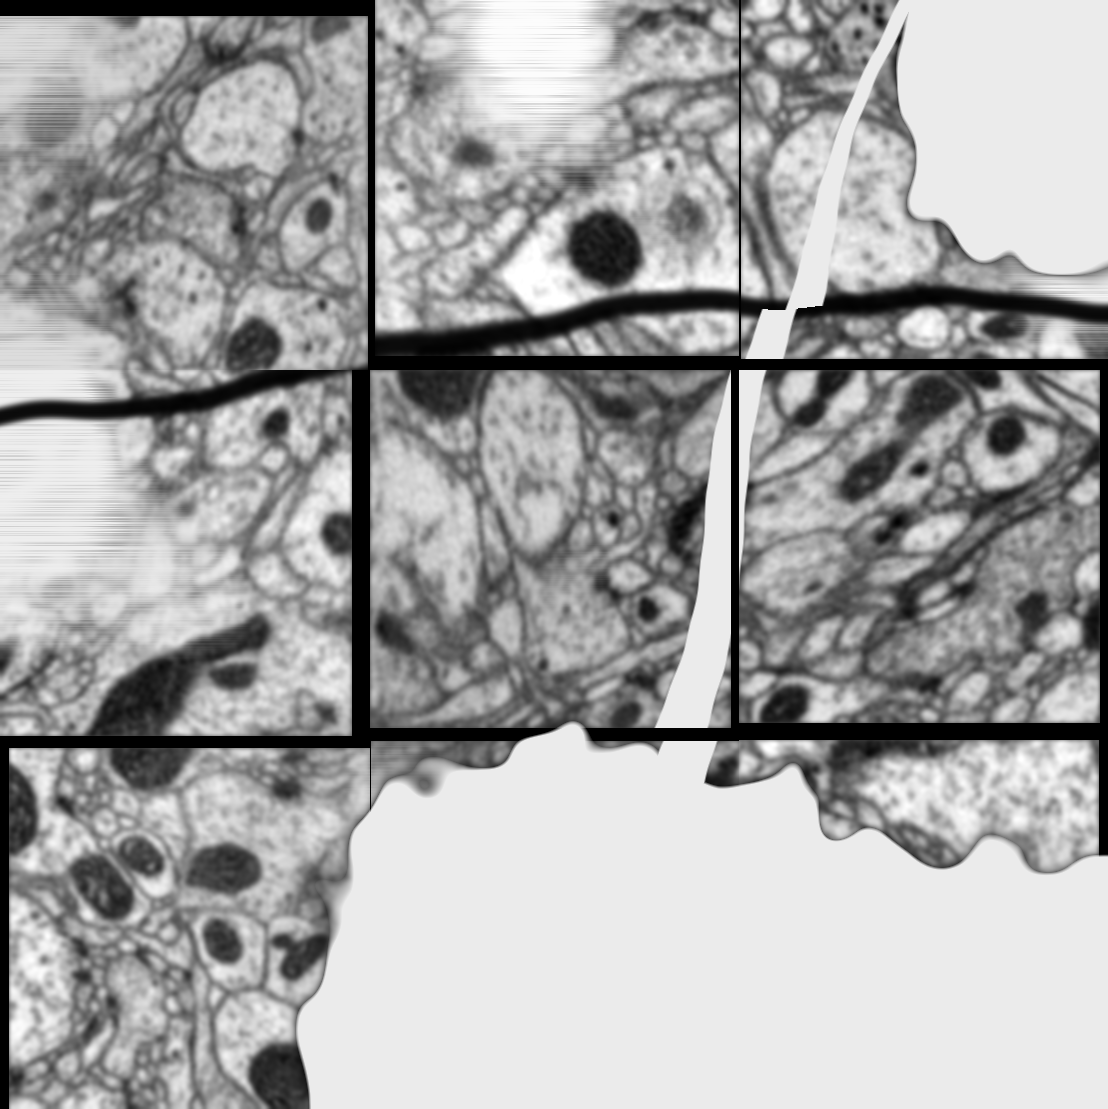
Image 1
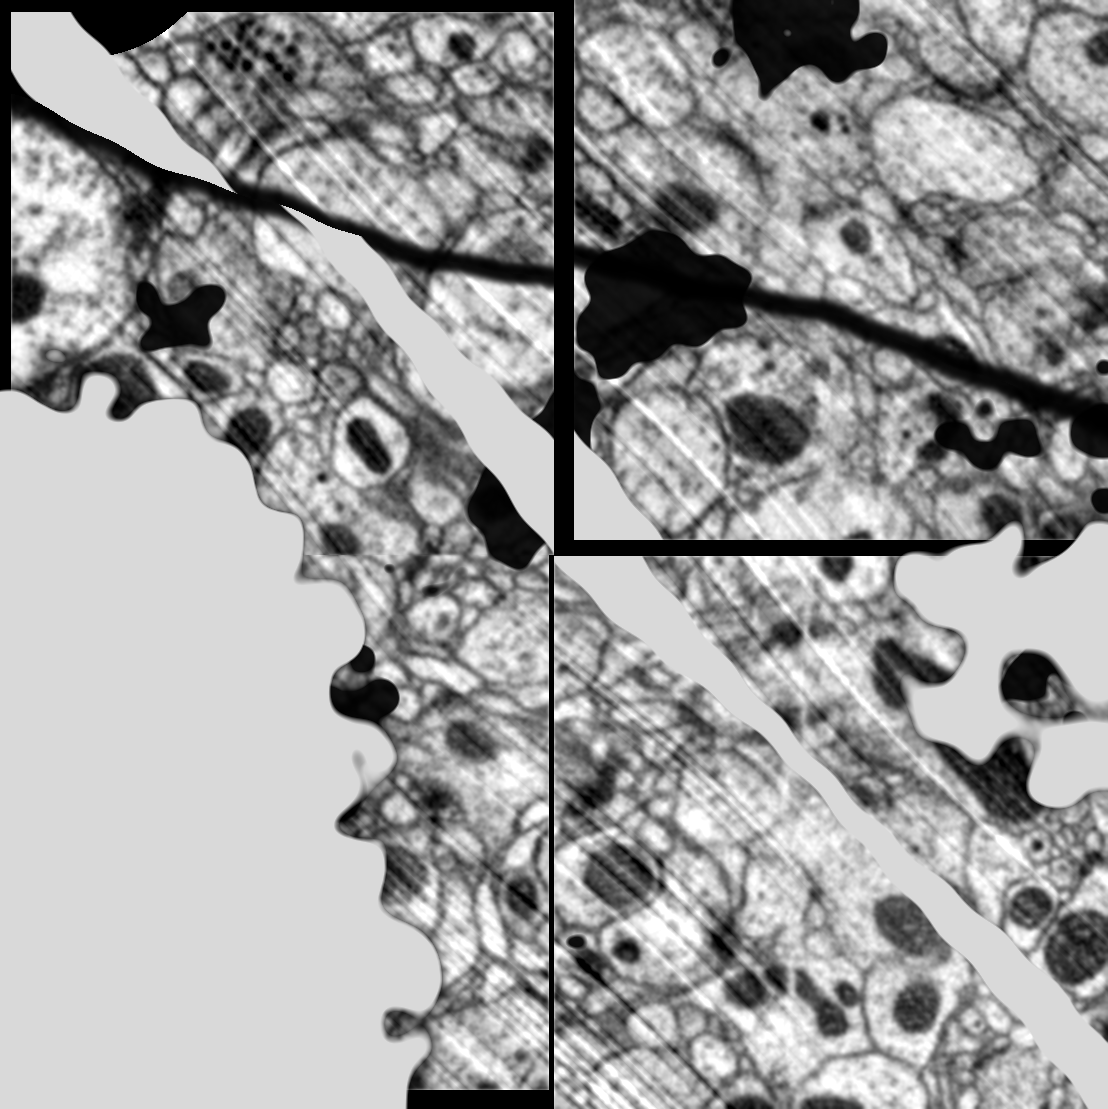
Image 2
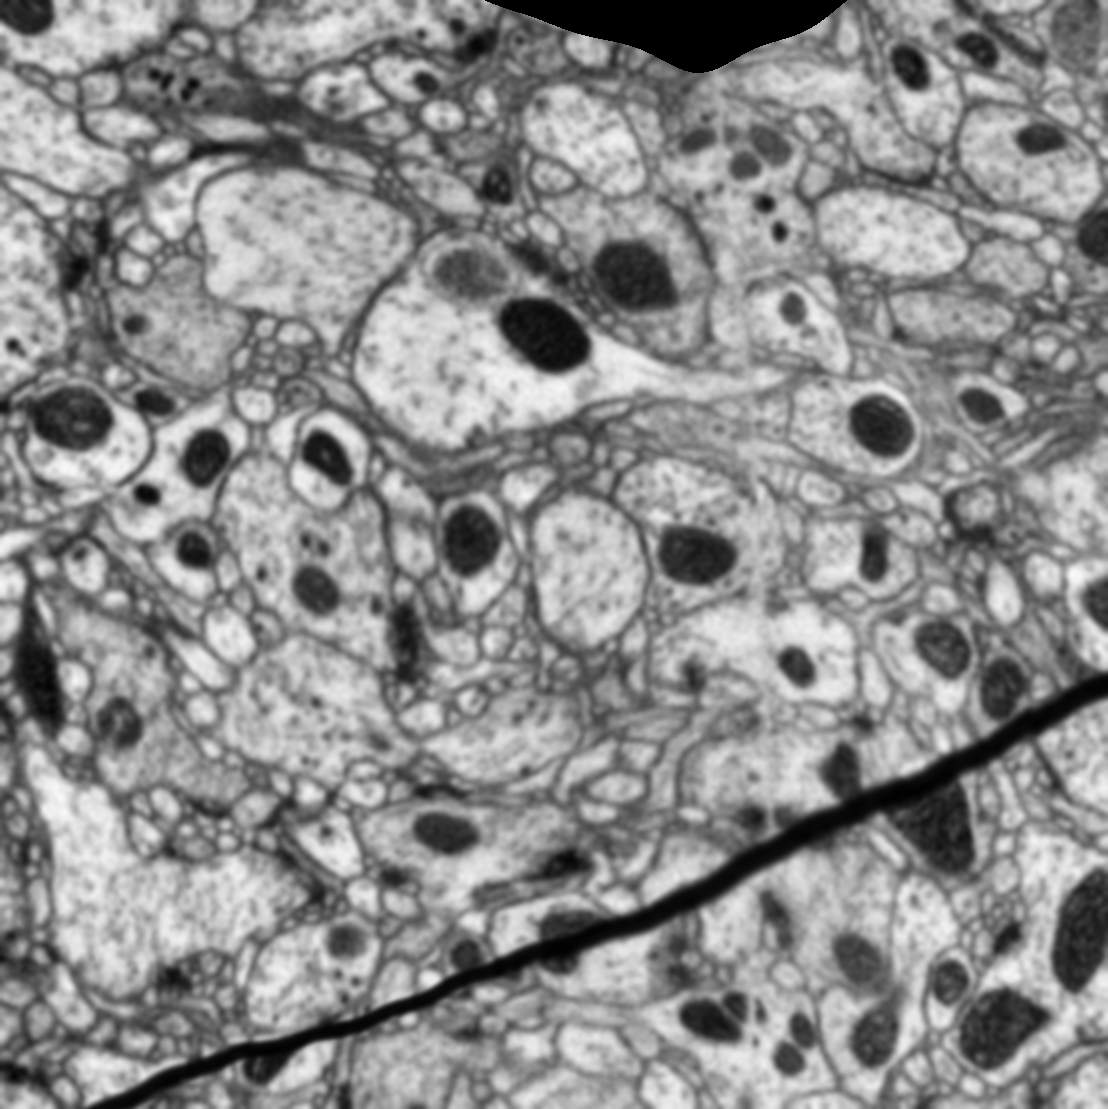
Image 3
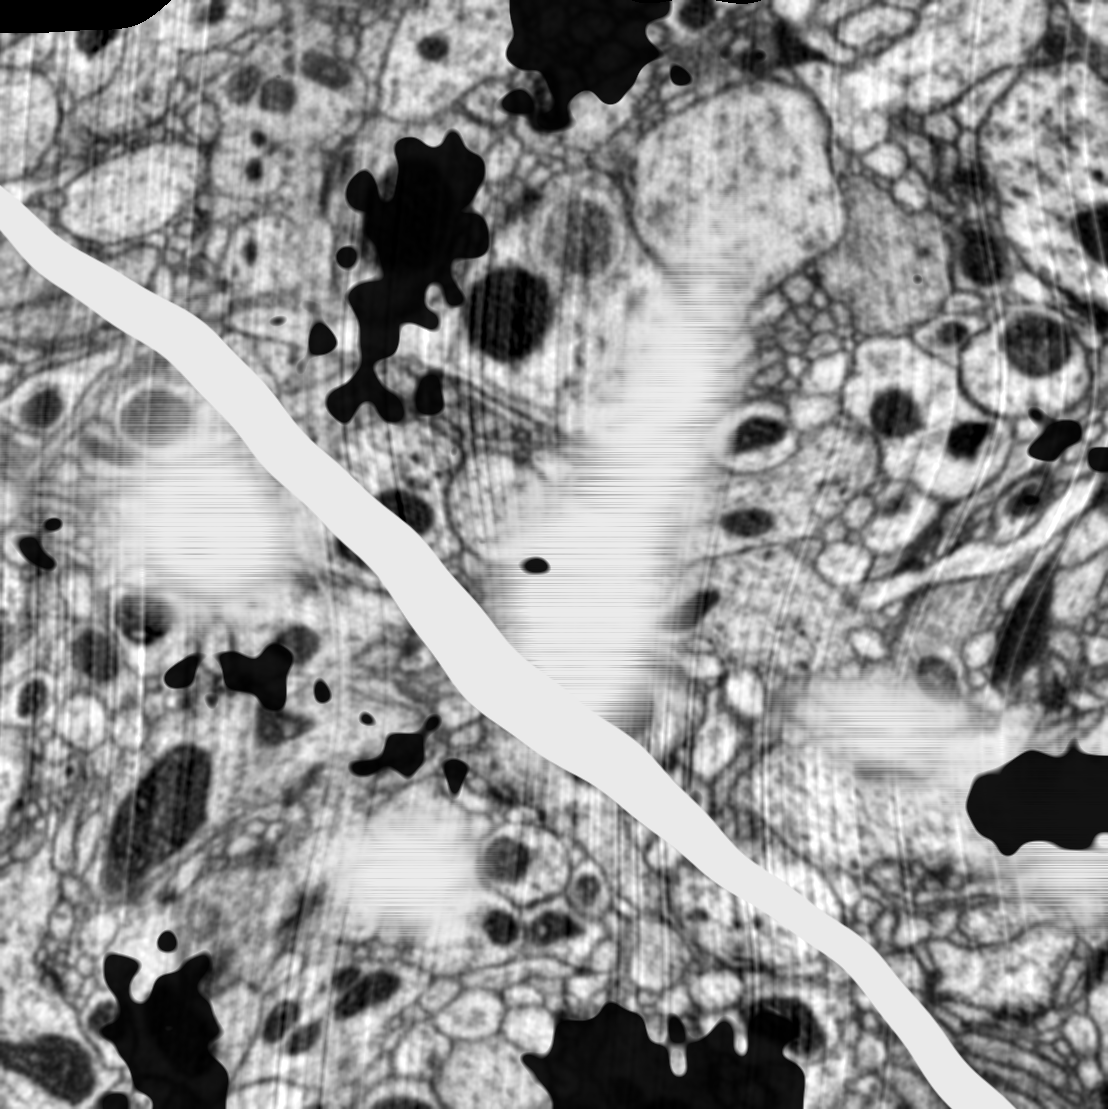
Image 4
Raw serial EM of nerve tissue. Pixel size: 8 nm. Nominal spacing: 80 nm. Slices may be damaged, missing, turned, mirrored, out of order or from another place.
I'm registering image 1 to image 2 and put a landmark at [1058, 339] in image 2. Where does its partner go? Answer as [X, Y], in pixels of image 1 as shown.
[158, 322]

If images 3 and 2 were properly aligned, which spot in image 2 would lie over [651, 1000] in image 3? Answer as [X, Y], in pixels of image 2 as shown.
[699, 981]

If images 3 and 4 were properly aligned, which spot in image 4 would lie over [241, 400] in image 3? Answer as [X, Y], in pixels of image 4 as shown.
[844, 363]

